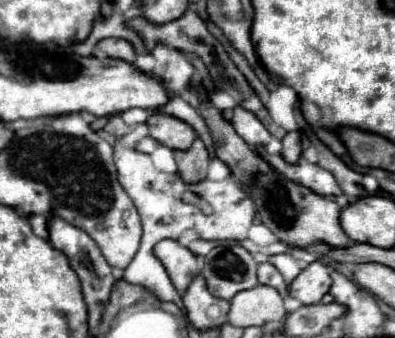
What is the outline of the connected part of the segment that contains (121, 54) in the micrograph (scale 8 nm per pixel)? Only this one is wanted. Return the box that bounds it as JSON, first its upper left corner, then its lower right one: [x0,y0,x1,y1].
[96,39,136,63]

